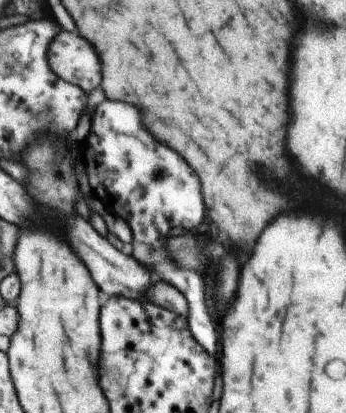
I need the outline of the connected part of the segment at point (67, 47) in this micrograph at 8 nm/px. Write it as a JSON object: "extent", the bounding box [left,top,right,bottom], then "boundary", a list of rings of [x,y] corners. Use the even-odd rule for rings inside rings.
{"extent":[49,31,101,94],"boundary":[[[60,31],[59,37],[53,39],[49,49],[50,67],[55,71],[60,78],[70,84],[79,86],[86,94],[89,94],[93,89],[99,87],[101,83],[101,61],[95,53],[95,49],[77,33],[68,31]]]}

